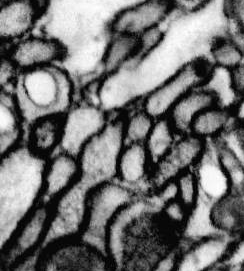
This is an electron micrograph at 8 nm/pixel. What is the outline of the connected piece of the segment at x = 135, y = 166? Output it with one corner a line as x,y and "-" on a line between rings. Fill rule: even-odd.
130,144
120,156
118,176
126,182
138,182
146,172
146,162
148,154
144,144

